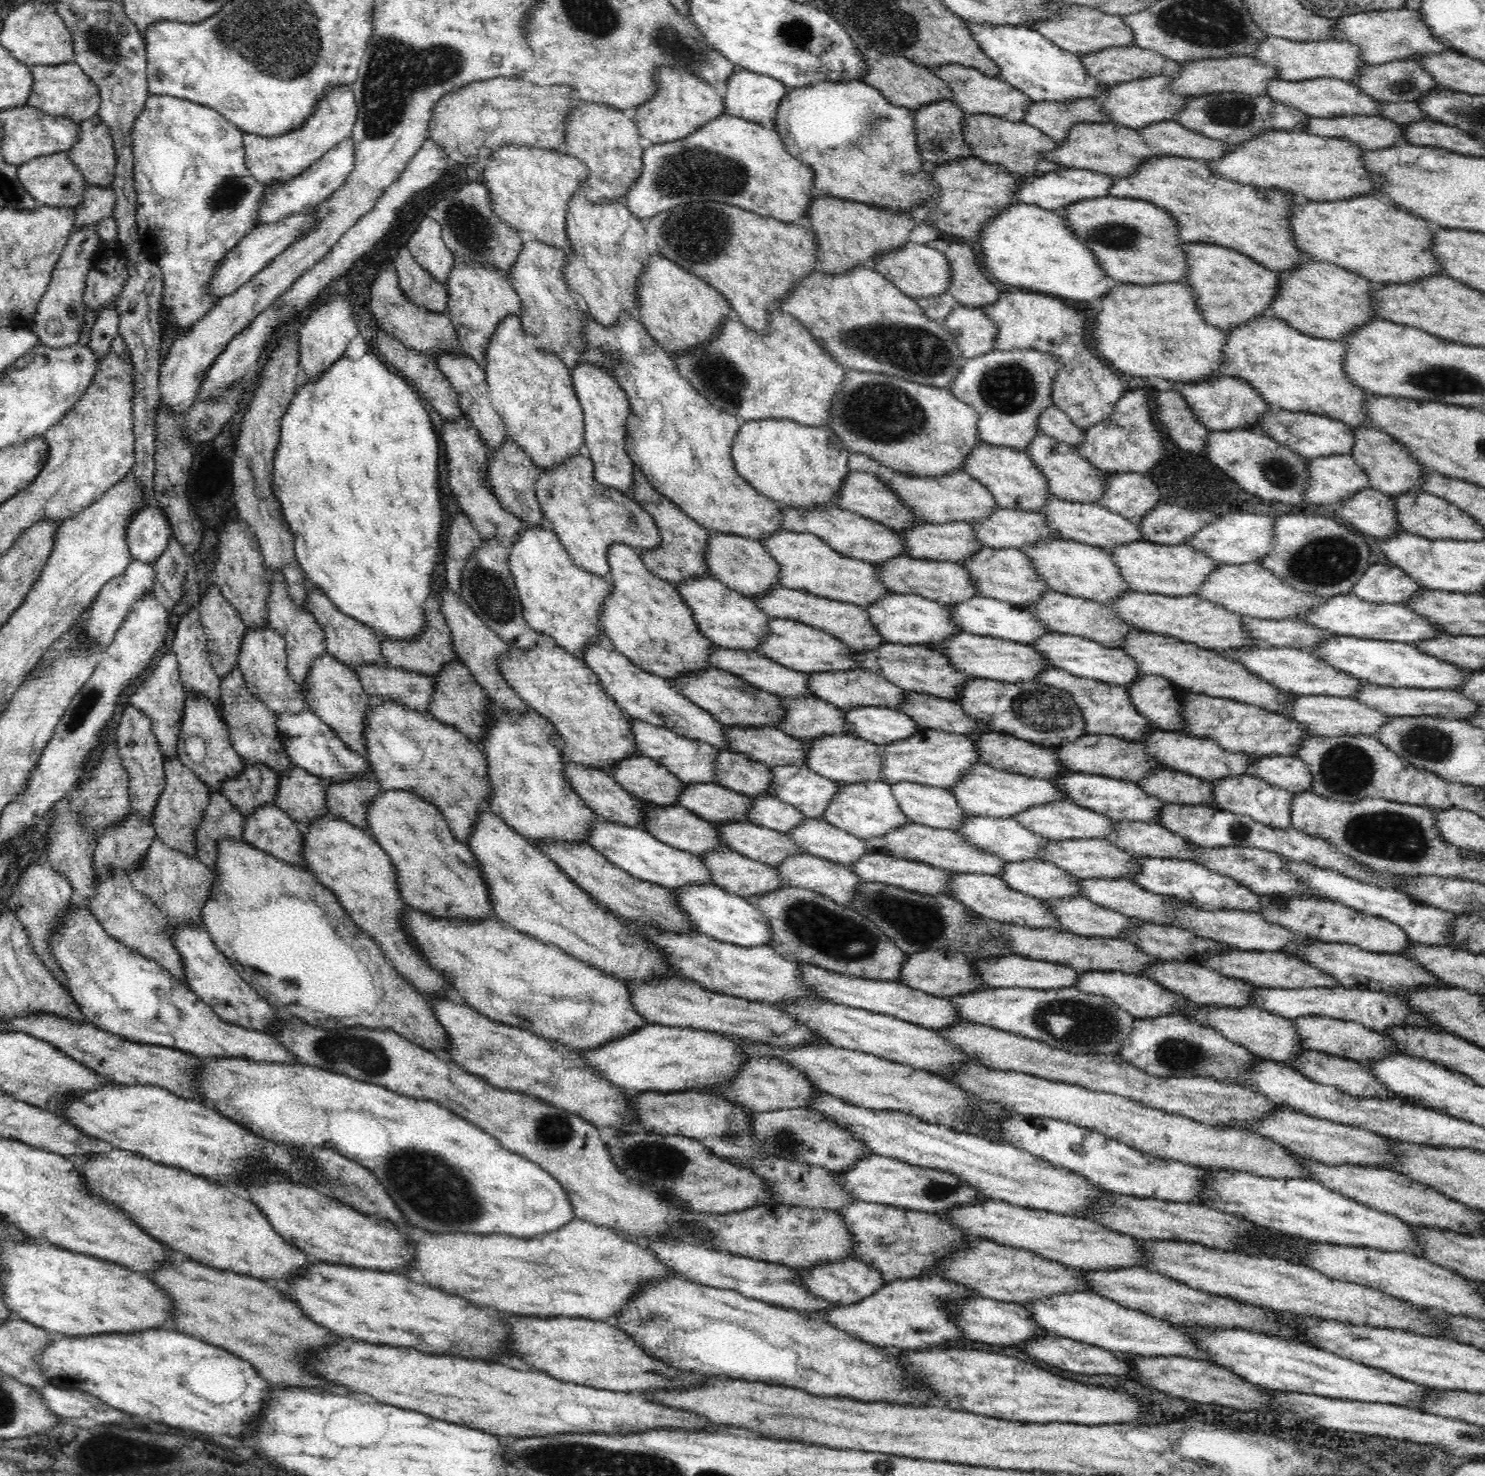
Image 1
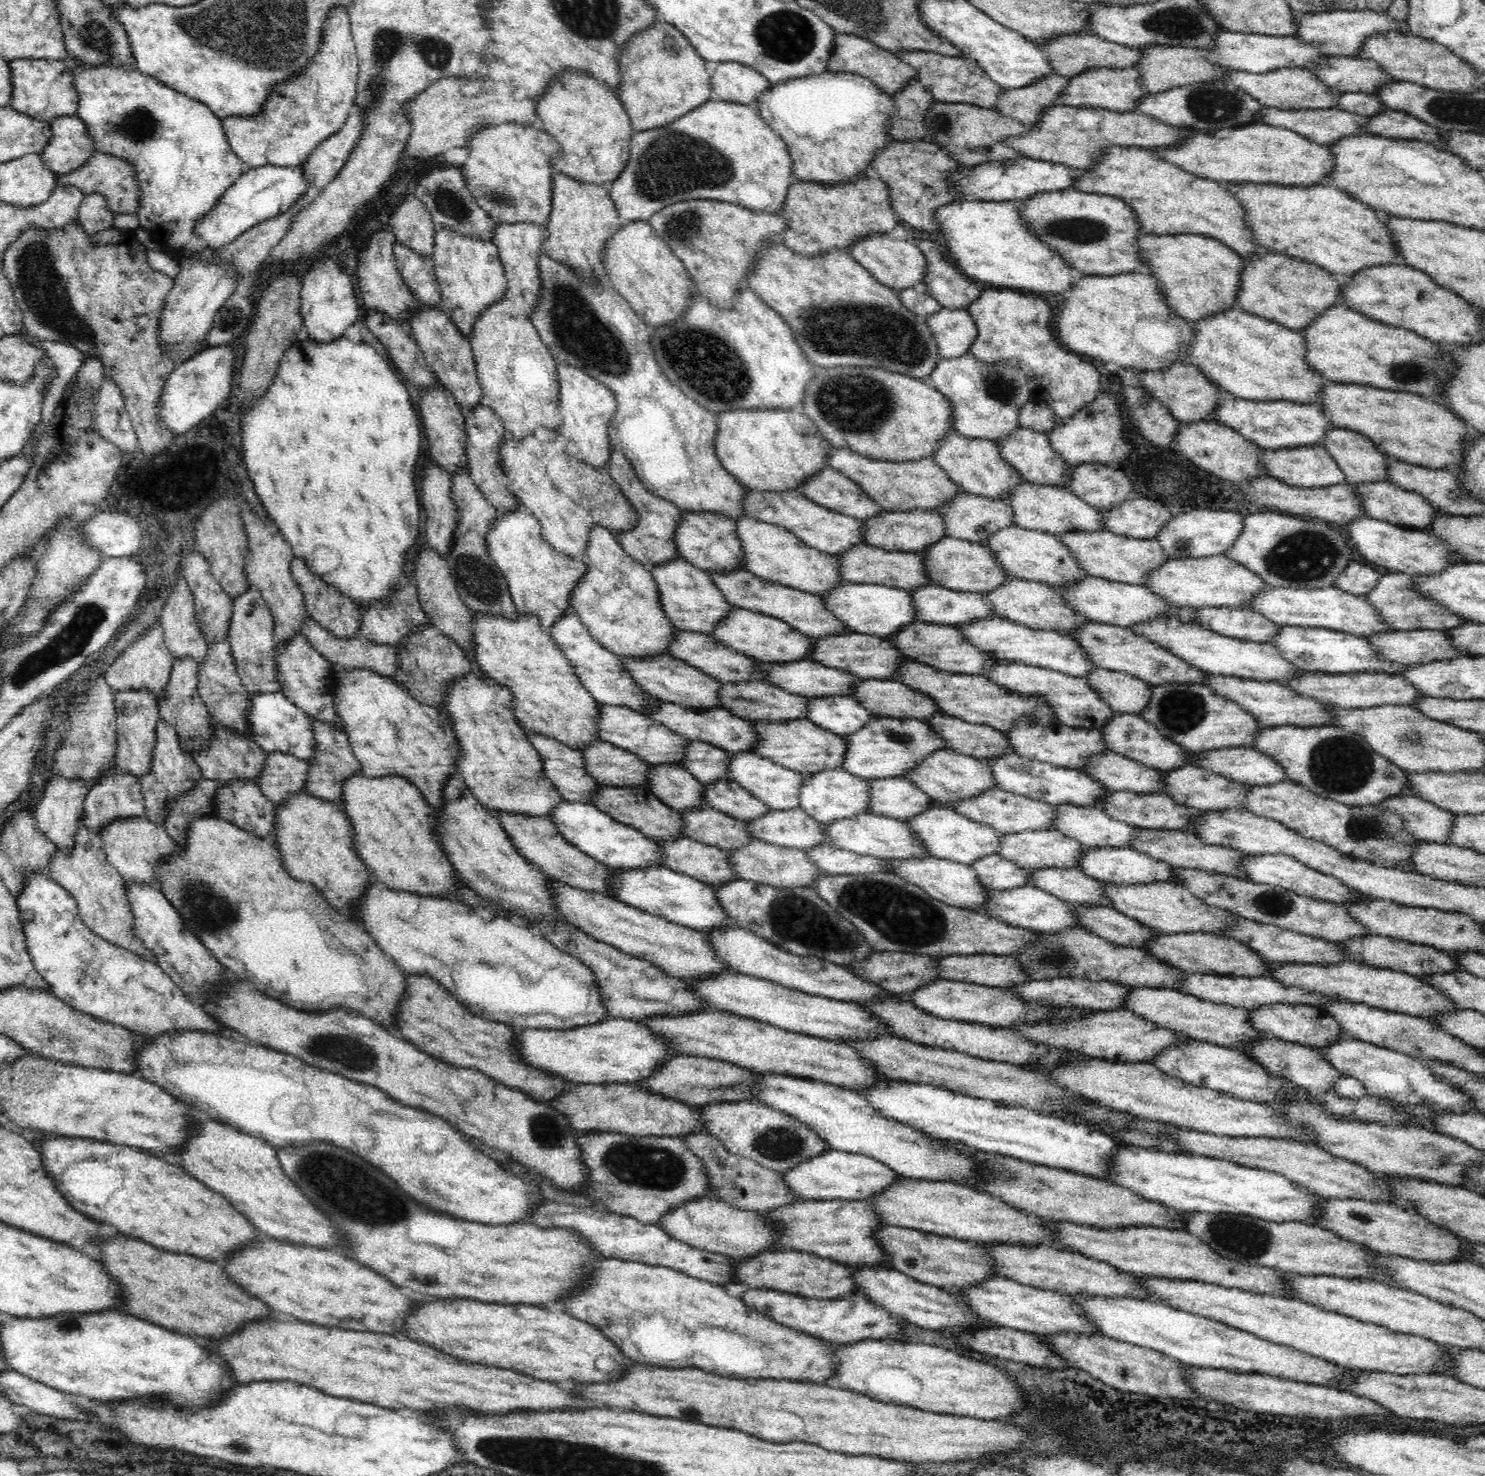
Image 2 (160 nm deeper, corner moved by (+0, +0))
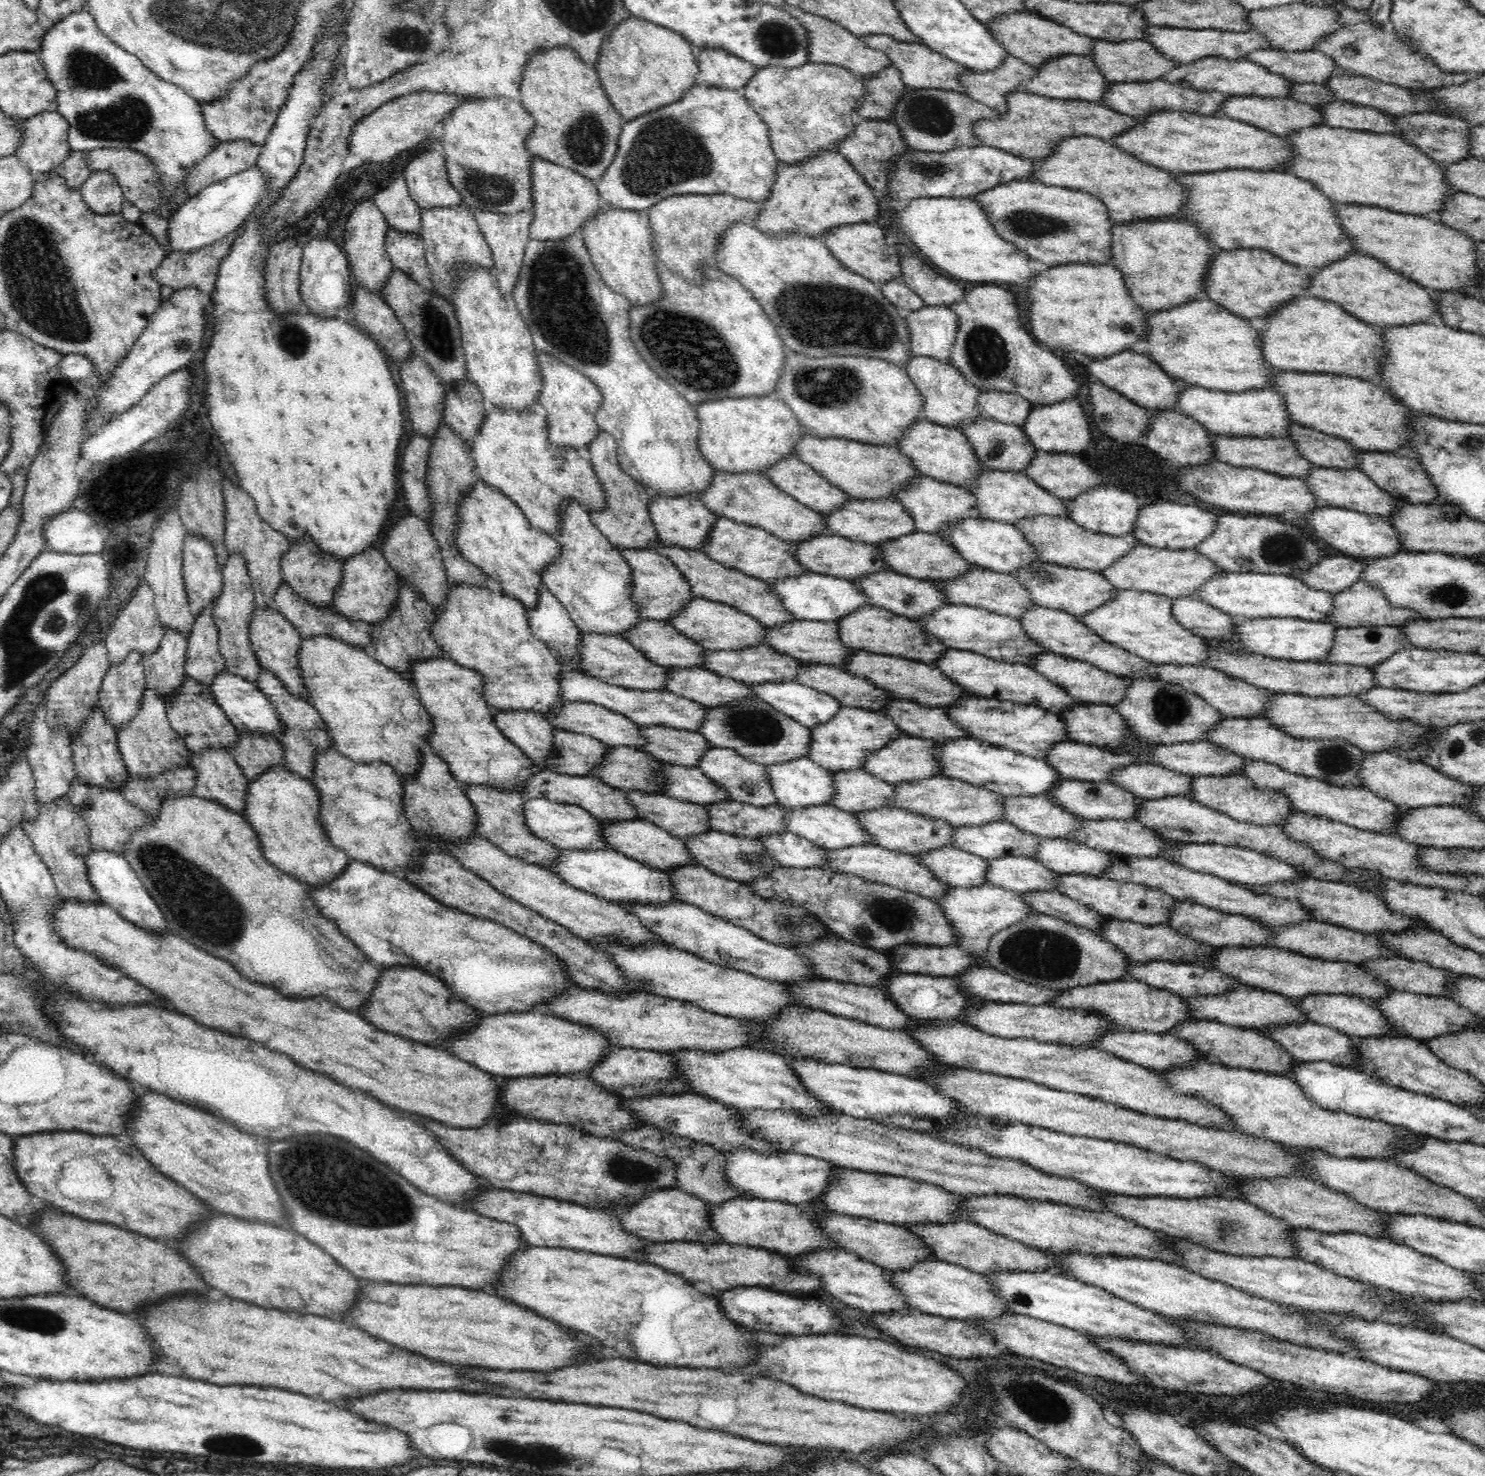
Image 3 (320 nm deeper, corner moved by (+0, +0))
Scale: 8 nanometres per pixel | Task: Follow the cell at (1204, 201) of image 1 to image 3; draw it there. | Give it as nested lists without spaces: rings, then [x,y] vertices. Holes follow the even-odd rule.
[[[1065,137],[1050,156],[1036,159],[1035,162],[1037,170],[1030,180],[1086,192],[1099,198],[1107,206],[1114,223],[1164,217],[1185,220],[1181,208],[1187,201],[1187,194],[1174,173],[1150,166],[1104,139]]]

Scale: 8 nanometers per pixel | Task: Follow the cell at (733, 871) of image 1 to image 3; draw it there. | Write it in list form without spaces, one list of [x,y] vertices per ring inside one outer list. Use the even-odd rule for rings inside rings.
[[[599,819],[601,822],[601,834],[603,840],[608,843],[610,849],[614,848],[627,858],[632,858],[634,861],[644,863],[646,866],[658,869],[662,872],[674,870],[678,865],[698,865],[694,863],[694,859],[690,857],[688,848],[684,845],[684,840],[676,838],[674,835],[666,832],[666,830],[648,822],[647,820],[632,819],[625,821],[608,821],[608,819]]]

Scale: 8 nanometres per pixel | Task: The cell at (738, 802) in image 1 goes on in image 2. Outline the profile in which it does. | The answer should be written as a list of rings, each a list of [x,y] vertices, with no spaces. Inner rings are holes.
[[[662,763],[659,765],[650,765],[649,777],[646,786],[662,802],[666,803],[670,808],[681,811],[686,809],[693,809],[694,807],[707,806],[707,802],[703,799],[703,784],[694,778],[684,767],[674,763]]]

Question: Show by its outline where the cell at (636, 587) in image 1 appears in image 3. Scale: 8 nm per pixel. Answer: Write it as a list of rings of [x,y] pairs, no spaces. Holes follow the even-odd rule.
[[[568,502],[562,508],[561,529],[555,537],[560,547],[560,556],[545,566],[541,572],[543,584],[562,603],[576,623],[580,631],[602,633],[605,636],[621,636],[622,633],[635,627],[643,621],[639,613],[641,610],[633,603],[633,582],[631,568],[626,559],[619,553],[603,534],[593,525],[588,509],[580,503]]]

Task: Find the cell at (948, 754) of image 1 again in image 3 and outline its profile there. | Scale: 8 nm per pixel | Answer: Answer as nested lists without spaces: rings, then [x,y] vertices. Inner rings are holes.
[[[840,707],[835,717],[809,728],[811,738],[808,758],[830,771],[861,769],[867,756],[904,732],[897,729],[889,716],[858,707]]]

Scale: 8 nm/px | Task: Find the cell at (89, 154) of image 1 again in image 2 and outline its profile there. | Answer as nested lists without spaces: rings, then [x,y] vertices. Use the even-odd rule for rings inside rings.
[[[75,114],[54,117],[49,125],[50,140],[39,155],[55,174],[66,174],[81,167],[98,151],[84,121]]]

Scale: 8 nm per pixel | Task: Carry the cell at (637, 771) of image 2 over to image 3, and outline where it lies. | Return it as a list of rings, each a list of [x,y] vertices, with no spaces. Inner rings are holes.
[[[554,729],[551,755],[547,758],[545,766],[547,766],[547,770],[553,770],[560,774],[578,776],[590,775],[596,767],[601,767],[601,764],[605,759],[607,748],[608,745],[587,734],[578,734],[572,731]]]

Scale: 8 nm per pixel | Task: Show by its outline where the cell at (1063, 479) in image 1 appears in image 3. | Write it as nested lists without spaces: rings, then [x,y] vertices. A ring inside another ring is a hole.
[[[976,417],[966,426],[960,426],[958,430],[962,431],[962,435],[966,435],[972,451],[988,469],[1022,472],[1038,452],[1030,443],[1028,435],[1024,434],[1023,428],[1013,424],[1004,424],[990,417]]]

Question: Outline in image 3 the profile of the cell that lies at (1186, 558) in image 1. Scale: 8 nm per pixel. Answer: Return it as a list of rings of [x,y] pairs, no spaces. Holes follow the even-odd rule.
[[[1039,516],[1026,518],[1012,524],[1035,550],[1038,560],[1077,569],[1088,569],[1096,573],[1108,568],[1116,559],[1124,556],[1139,540],[1131,533],[1122,536],[1098,534],[1076,525],[1076,522],[1060,516]]]

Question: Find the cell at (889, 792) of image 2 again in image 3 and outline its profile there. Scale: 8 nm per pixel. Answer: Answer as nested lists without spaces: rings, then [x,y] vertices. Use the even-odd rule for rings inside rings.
[[[862,769],[833,771],[835,795],[827,802],[848,812],[892,807],[893,784]]]

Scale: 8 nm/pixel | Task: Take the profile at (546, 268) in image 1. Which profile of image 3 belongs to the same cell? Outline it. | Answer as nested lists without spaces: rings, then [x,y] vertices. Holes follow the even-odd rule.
[[[476,209],[475,219],[479,224],[484,238],[490,245],[494,266],[491,271],[498,278],[498,284],[506,293],[512,294],[513,288],[517,286],[520,269],[522,268],[523,252],[529,238],[529,226],[533,219],[533,212],[521,210],[515,213],[498,213]]]

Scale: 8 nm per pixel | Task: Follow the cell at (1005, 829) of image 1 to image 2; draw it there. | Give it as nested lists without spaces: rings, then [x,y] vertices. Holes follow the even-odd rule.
[[[934,806],[926,809],[924,813],[907,818],[905,824],[915,838],[917,838],[924,847],[928,848],[930,857],[942,858],[948,861],[958,862],[964,865],[970,865],[978,861],[978,858],[986,858],[992,854],[998,854],[1000,847],[998,832],[989,826],[984,826],[981,822],[974,822],[951,808]]]

